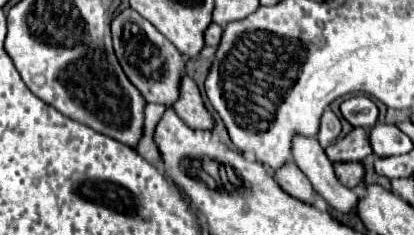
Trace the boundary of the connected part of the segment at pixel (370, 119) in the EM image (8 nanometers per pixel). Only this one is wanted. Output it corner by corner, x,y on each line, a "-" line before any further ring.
352,96
342,102
340,106
342,116
352,124
352,126
374,126
378,122
378,108
368,96

